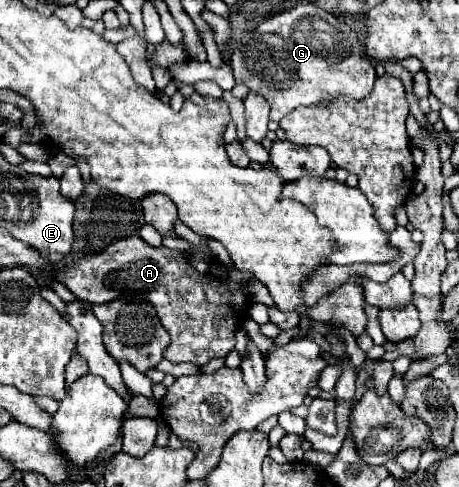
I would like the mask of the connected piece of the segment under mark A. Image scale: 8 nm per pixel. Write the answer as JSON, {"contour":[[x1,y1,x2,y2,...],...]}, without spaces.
{"contour":[[129,236,109,244,95,256,59,268,57,280,79,300,91,304,105,304,113,298,137,292,153,304,161,324,171,334,171,346,167,346,165,358,175,364,193,362,203,366,213,358,225,358,235,348,235,328,243,324,251,310,251,294,243,282,255,278,253,274,219,262,207,244,195,246,195,252,185,252,165,246,153,248,141,236]]}

